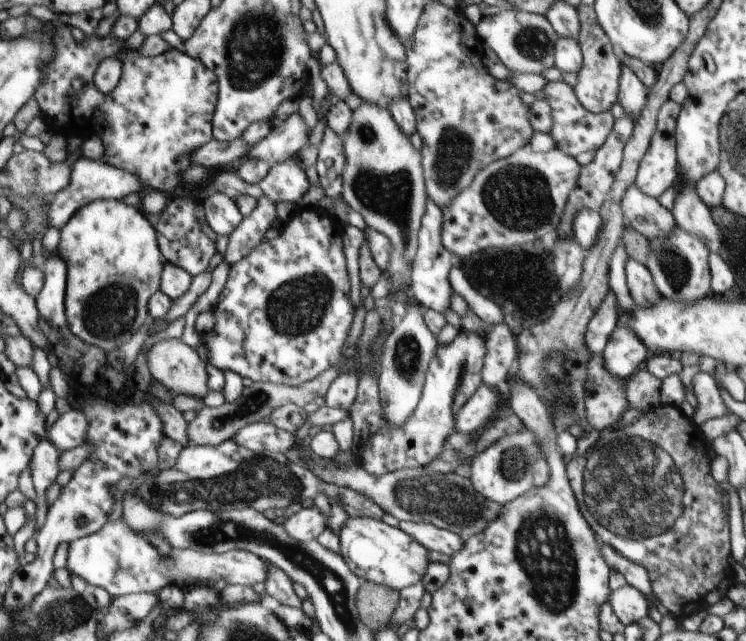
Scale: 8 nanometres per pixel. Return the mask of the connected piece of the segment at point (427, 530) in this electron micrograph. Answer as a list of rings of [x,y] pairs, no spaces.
[[[400,521],[399,528],[412,535],[429,551],[436,551],[448,556],[456,554],[465,543],[465,540],[456,533],[428,523]]]

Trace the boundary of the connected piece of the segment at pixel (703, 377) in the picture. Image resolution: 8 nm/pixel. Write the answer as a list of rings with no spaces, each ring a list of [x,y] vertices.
[[[698,371],[693,378],[694,393],[697,397],[697,409],[692,419],[699,425],[711,418],[722,417],[730,414],[720,397],[719,386],[715,378],[704,371]]]

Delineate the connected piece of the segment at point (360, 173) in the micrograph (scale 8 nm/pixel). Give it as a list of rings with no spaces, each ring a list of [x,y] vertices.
[[[363,102],[352,113],[348,130],[340,137],[340,147],[345,150],[346,166],[343,172],[342,200],[349,208],[362,215],[370,229],[387,236],[391,242],[391,253],[383,274],[390,280],[390,293],[402,292],[411,286],[413,262],[419,247],[419,230],[424,213],[427,212],[427,188],[421,165],[421,152],[414,149],[410,139],[398,128],[391,112],[386,107]]]

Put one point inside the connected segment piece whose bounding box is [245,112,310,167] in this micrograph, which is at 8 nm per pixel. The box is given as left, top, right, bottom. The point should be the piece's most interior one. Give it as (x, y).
(284, 141)

